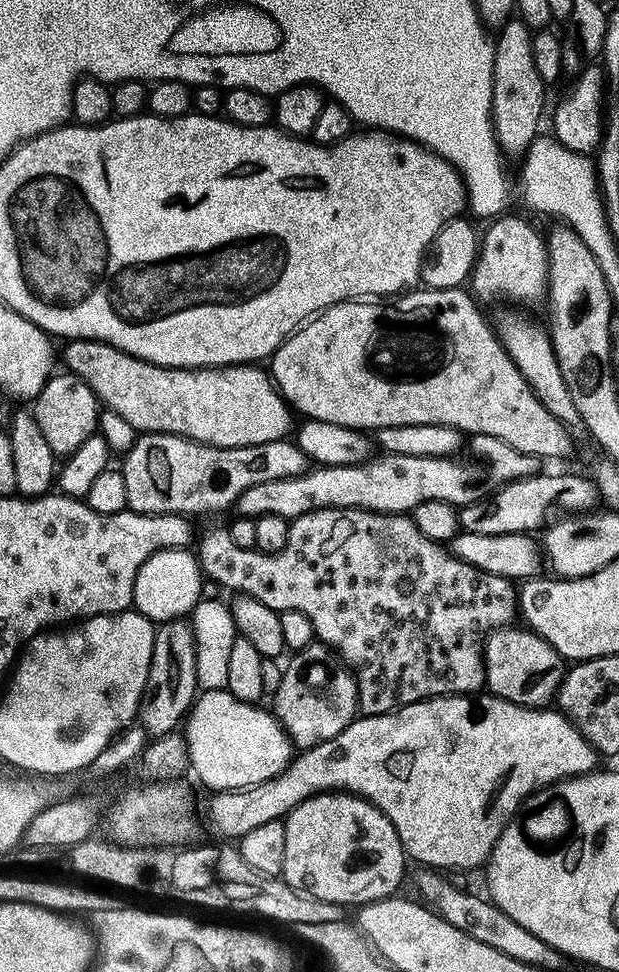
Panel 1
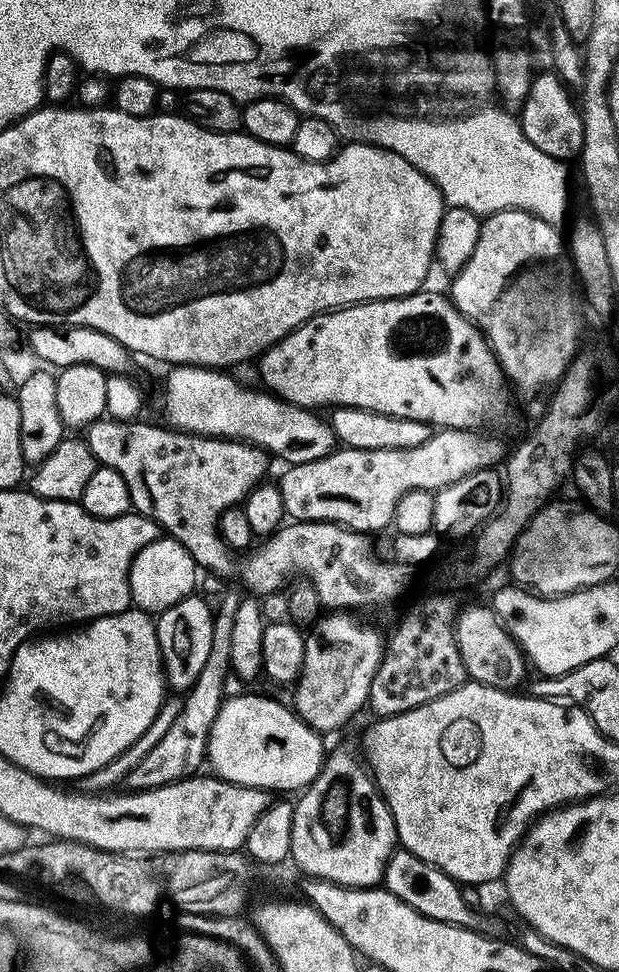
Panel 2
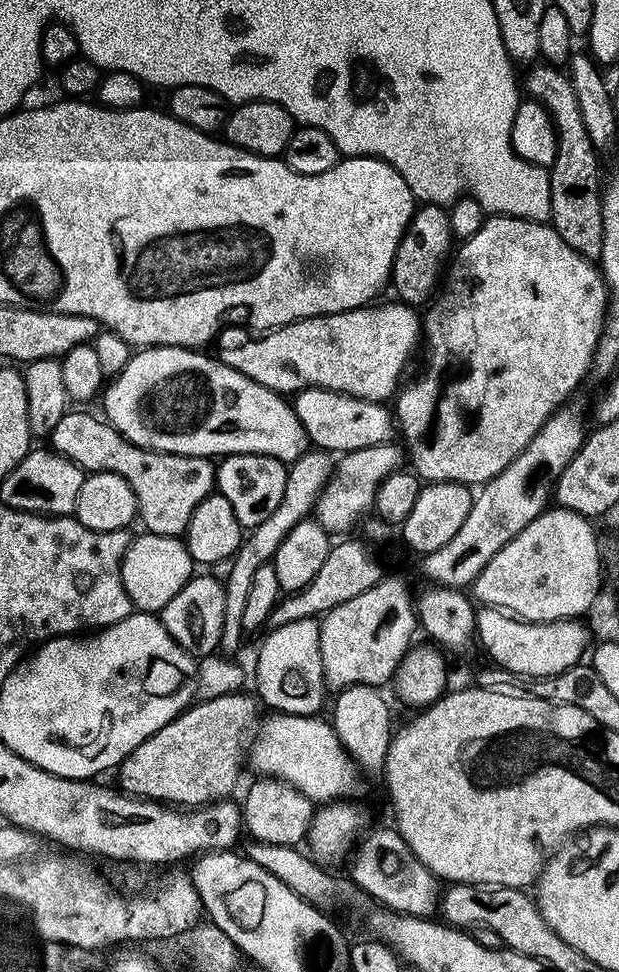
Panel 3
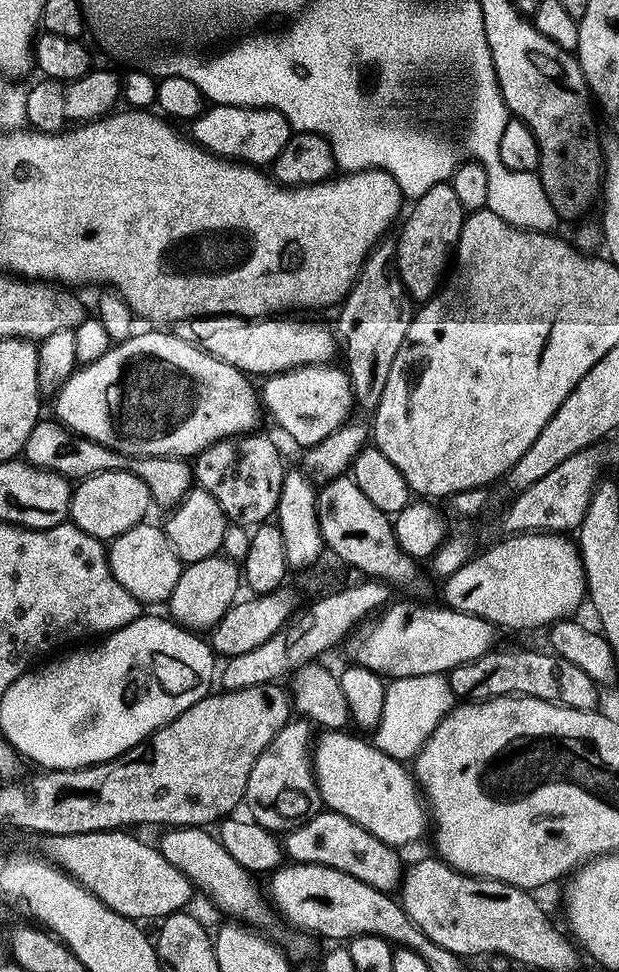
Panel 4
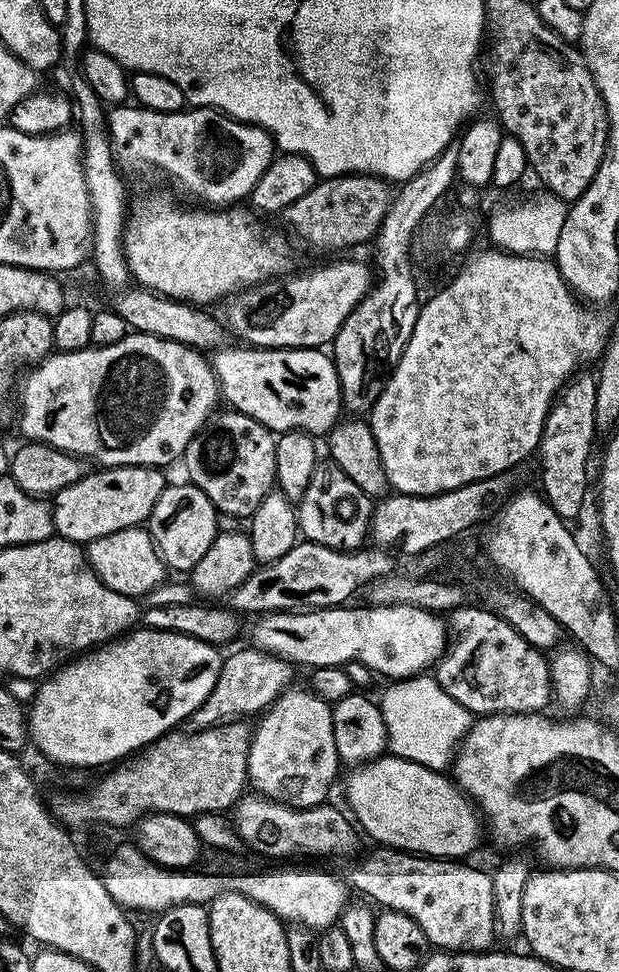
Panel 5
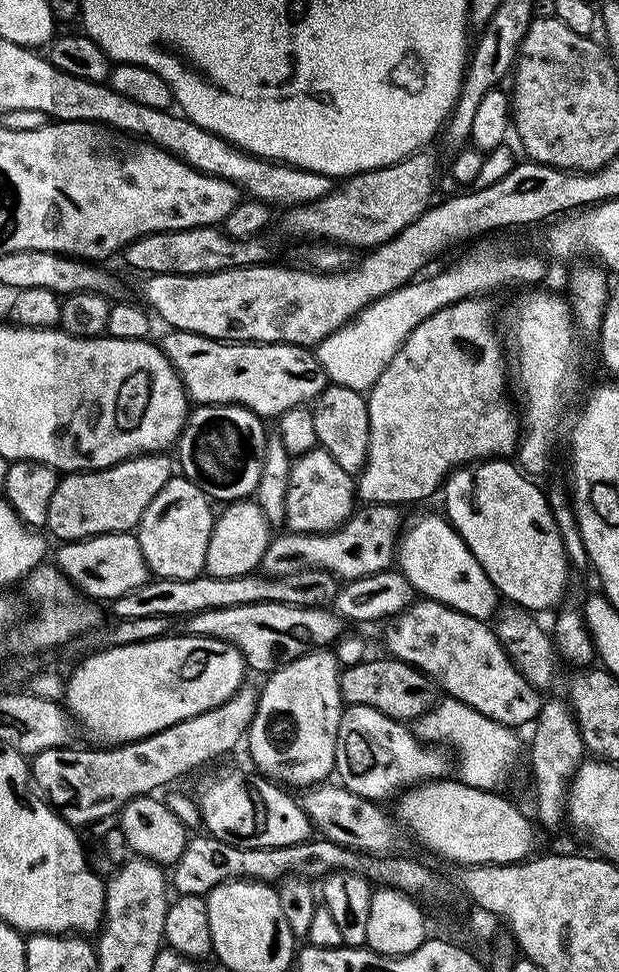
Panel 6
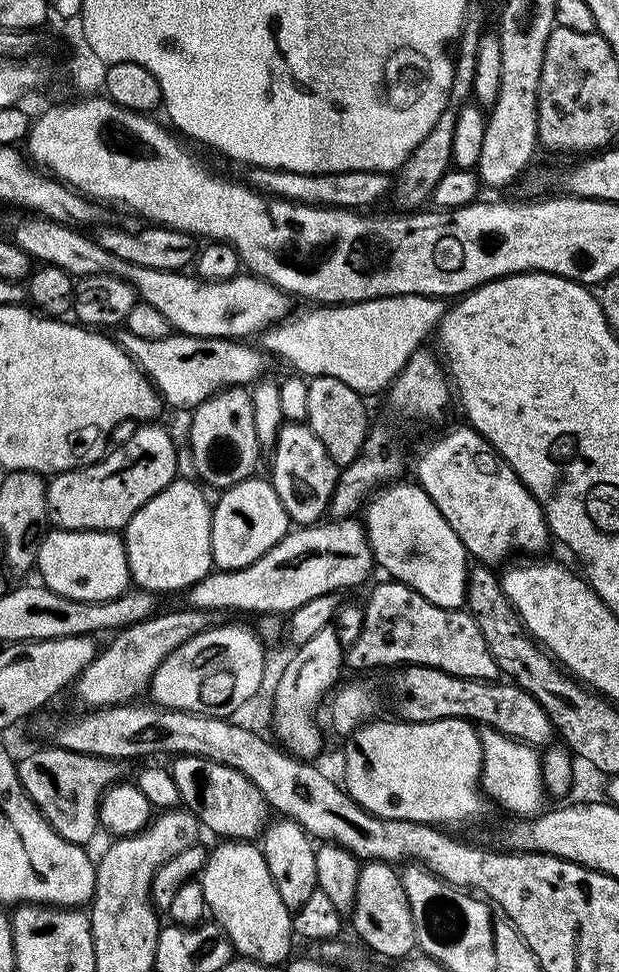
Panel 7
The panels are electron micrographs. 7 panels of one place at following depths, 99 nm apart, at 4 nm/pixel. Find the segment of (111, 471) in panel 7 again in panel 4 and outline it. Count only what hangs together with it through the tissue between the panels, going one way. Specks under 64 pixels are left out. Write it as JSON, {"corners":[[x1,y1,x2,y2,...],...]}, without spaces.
{"corners":[[117,470,103,472,97,476,88,476,79,481,72,490,72,505,68,511,71,523,77,524,86,534,94,538,111,542,126,530,141,523,153,507,154,501,146,482,138,478,133,472]]}

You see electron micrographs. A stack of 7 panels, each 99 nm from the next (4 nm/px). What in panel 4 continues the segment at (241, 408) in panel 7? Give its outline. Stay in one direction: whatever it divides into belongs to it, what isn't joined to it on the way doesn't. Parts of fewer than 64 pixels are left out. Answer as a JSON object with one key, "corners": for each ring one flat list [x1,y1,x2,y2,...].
{"corners":[[245,434,220,440,194,460,195,483,214,497,233,525,259,526,271,521,276,514,286,463,280,457,279,446,270,437,260,435]]}

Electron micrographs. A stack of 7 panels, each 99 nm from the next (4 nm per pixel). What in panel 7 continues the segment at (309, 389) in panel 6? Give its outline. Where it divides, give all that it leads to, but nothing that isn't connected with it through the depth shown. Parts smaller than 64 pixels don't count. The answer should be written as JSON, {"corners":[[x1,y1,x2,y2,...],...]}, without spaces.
{"corners":[[121,331,118,343,126,355,136,362,144,371,145,376,152,381,156,391,160,393,161,401,172,408,196,408,203,400,214,395,222,388,233,386,251,386,257,379,265,375,264,367,267,366,269,357,259,347,251,348,251,343,235,342,230,338,209,338,207,336,186,336,183,334,169,334,162,338,138,338,128,331]]}

